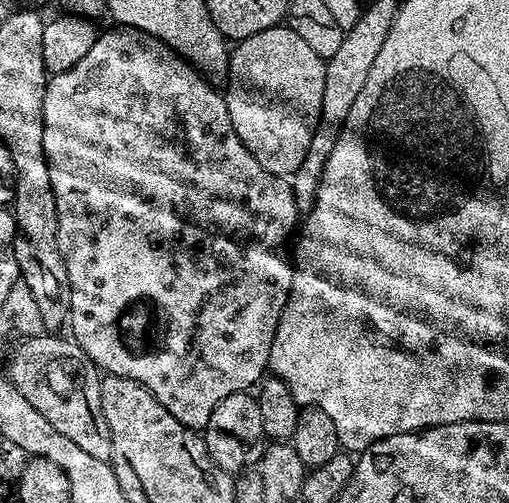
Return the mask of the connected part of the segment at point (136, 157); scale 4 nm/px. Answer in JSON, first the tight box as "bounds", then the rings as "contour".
{"bounds":[42,26,298,432],"contour":[[[129,26],[112,29],[116,30],[108,30],[105,34],[103,31],[97,37],[94,48],[90,48],[74,68],[49,77],[42,104],[42,144],[50,168],[54,204],[58,204],[58,252],[70,280],[70,334],[104,374],[126,376],[142,384],[156,397],[158,404],[174,416],[174,420],[200,432],[210,420],[210,412],[214,412],[226,396],[251,391],[268,370],[274,332],[292,291],[294,266],[289,255],[288,258],[284,255],[284,245],[288,237],[290,242],[298,226],[296,201],[291,181],[274,172],[266,172],[266,168],[250,156],[246,144],[238,140],[238,132],[234,132],[234,124],[230,124],[224,94],[216,91],[219,89],[213,83],[169,46],[162,44],[162,40]]]}

